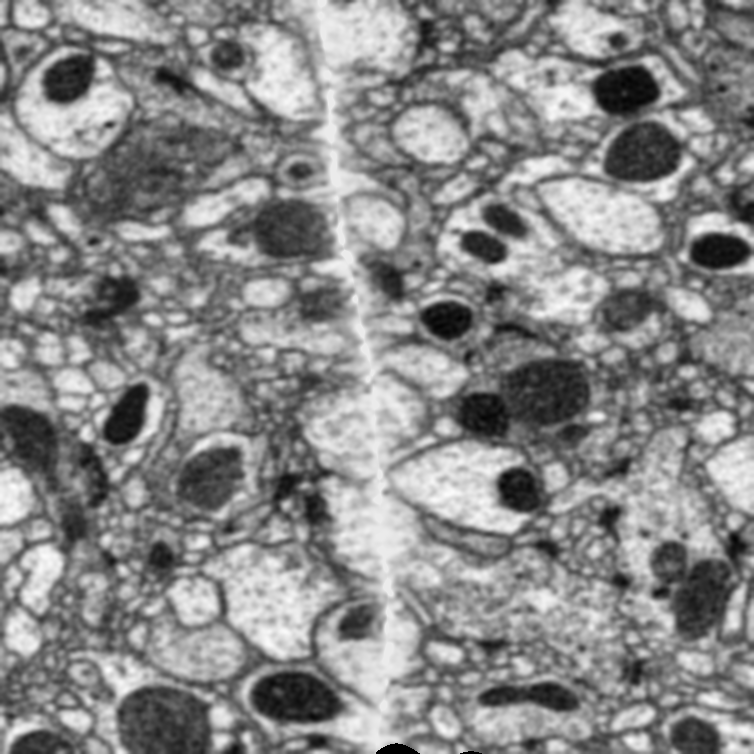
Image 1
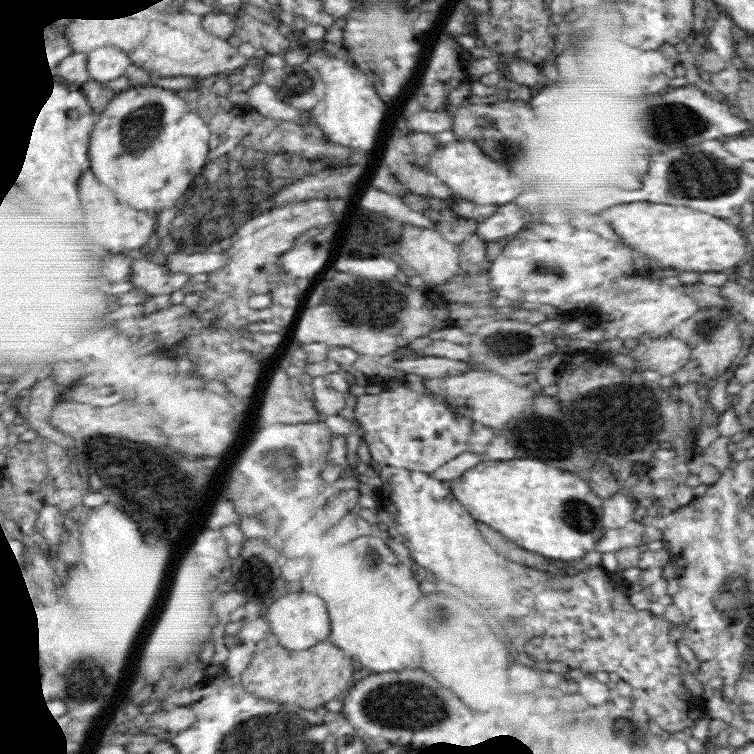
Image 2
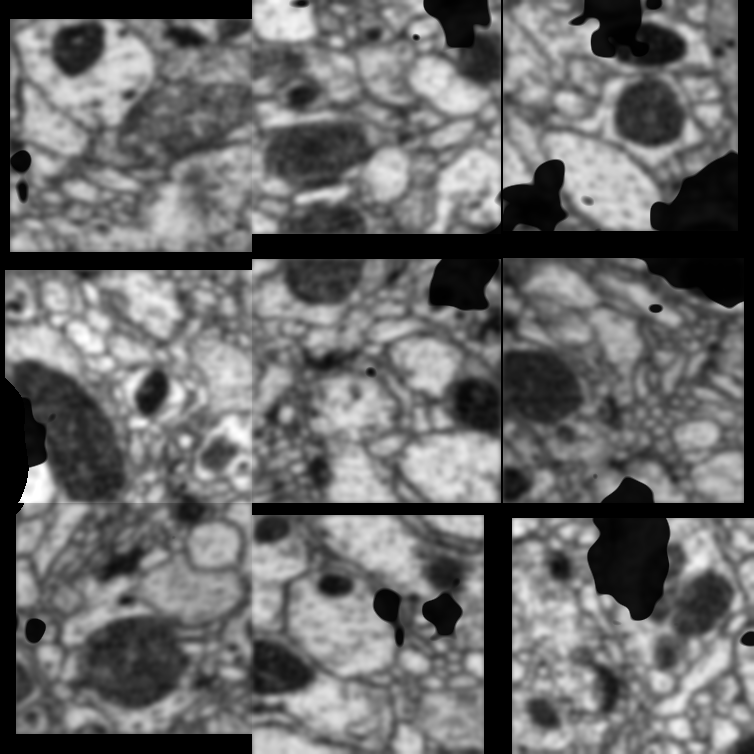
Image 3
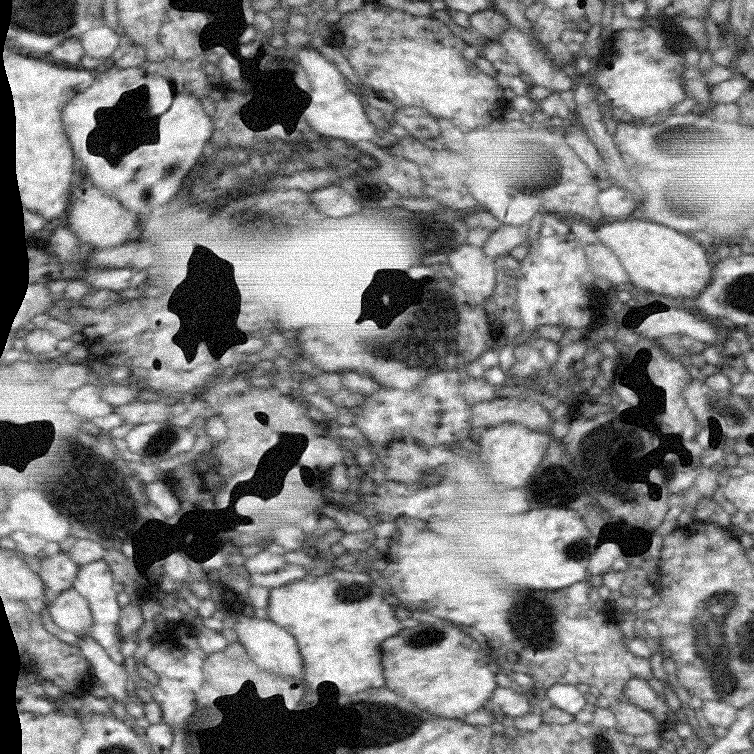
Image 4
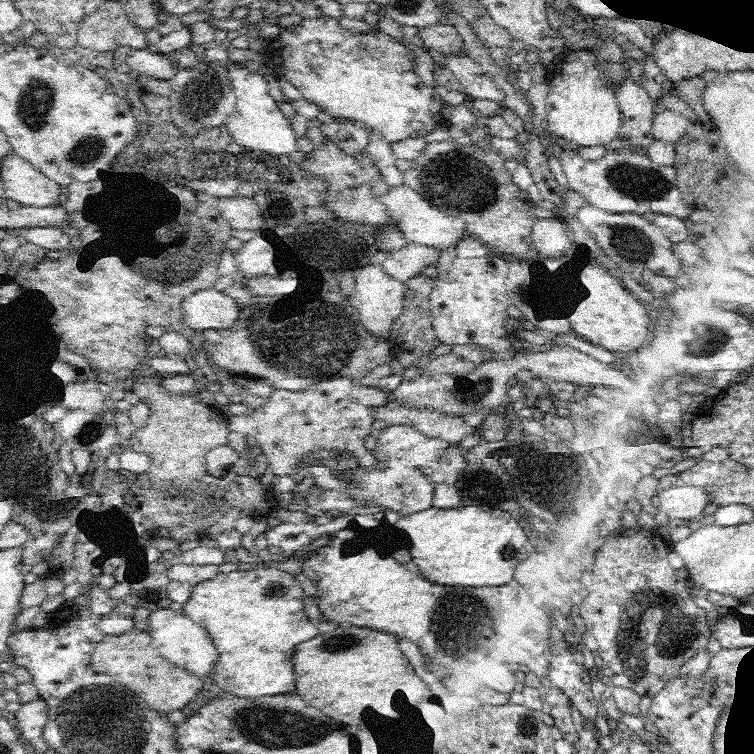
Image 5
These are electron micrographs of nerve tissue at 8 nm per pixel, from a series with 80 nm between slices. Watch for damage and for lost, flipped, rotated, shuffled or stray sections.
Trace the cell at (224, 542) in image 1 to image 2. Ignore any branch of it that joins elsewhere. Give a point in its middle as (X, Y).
(343, 503)

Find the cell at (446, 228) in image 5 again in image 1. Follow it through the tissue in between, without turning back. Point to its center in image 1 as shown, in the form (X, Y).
(431, 135)

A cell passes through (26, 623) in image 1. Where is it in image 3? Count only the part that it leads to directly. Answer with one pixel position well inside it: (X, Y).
(25, 597)

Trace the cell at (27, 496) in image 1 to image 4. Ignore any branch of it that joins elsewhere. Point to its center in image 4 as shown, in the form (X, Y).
(32, 513)

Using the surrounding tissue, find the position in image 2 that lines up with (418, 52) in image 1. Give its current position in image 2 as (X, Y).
(455, 79)

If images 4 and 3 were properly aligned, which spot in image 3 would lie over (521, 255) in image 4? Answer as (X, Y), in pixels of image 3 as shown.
(450, 159)

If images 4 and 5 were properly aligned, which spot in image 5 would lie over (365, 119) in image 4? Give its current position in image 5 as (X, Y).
(290, 129)

